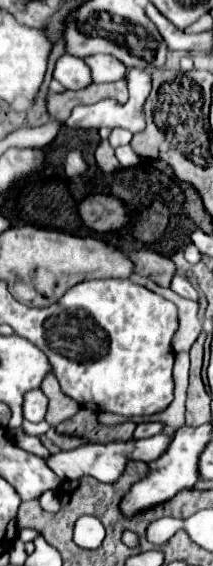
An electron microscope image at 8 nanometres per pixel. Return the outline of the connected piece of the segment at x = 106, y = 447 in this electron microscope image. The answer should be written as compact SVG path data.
M157 434L157 436L151 436L151 438L143 438L143 440L127 440L127 442L117 440L117 442L107 442L107 444L83 444L75 450L53 454L47 460L47 464L63 480L79 480L83 476L93 476L101 482L115 482L123 474L127 462L131 462L131 460L153 462L167 450L169 442L171 440L167 436Z

